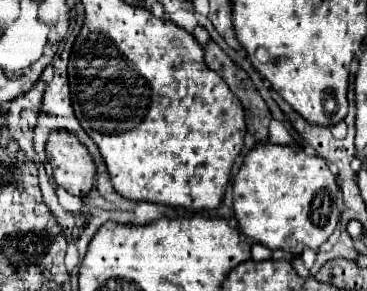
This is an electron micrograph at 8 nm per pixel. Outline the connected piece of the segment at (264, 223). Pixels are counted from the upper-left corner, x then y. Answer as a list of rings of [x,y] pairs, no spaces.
[[[258,145],[246,157],[244,163],[234,177],[234,217],[238,219],[240,231],[250,237],[254,243],[268,247],[270,251],[282,249],[290,257],[296,257],[304,251],[304,247],[318,251],[332,231],[338,225],[340,209],[338,209],[338,185],[334,173],[328,169],[328,163],[320,157],[306,155],[302,147],[286,147],[286,145]]]

